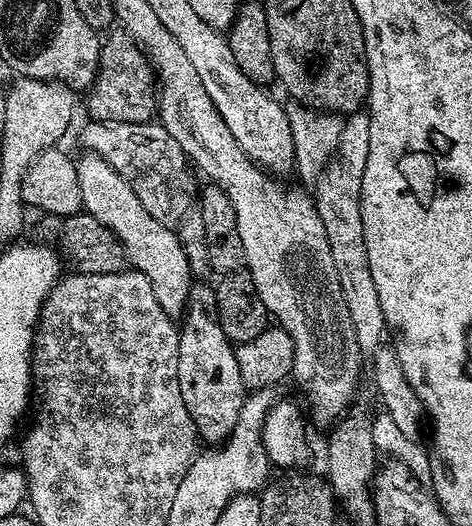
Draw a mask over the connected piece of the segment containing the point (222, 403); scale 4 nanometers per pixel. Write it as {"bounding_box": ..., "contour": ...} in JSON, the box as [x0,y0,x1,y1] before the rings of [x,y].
{"bounding_box":[178,282,248,445],"contour":[[[195,282],[190,288],[190,296],[186,302],[184,318],[181,320],[178,332],[178,384],[180,397],[184,401],[184,412],[190,415],[193,430],[198,432],[199,440],[206,445],[219,445],[226,442],[233,433],[241,406],[248,396],[248,389],[240,377],[240,365],[236,365],[235,344],[230,342],[224,329],[218,324],[216,314],[216,297],[214,287]]]}

